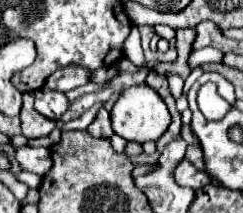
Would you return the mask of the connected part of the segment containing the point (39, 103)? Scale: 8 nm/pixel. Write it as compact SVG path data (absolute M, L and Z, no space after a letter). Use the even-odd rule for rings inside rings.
M46 85L40 87L36 93L34 93L34 107L38 113L42 113L44 117L52 119L52 121L58 121L62 117L62 113L68 109L68 99L64 93L60 91L52 91L48 89Z

